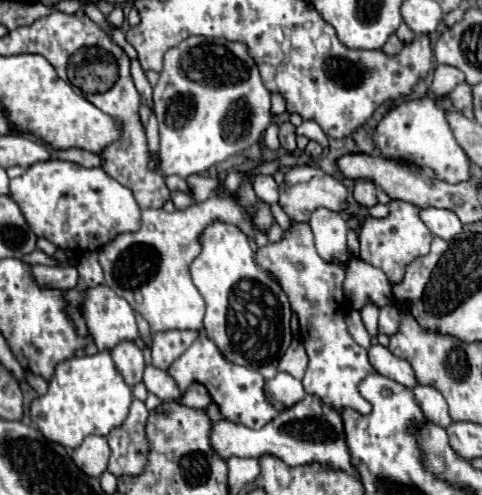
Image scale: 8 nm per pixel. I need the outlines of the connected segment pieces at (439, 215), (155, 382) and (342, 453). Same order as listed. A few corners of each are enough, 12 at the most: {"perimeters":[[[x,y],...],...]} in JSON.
{"perimeters":[[[422,208],[434,236],[452,240],[462,232],[458,216],[444,208]],[[143,348],[144,386],[164,402],[182,396],[168,372],[152,366],[151,349]],[[316,396],[260,430],[212,420],[222,460],[274,456],[360,478],[340,414]]]}

